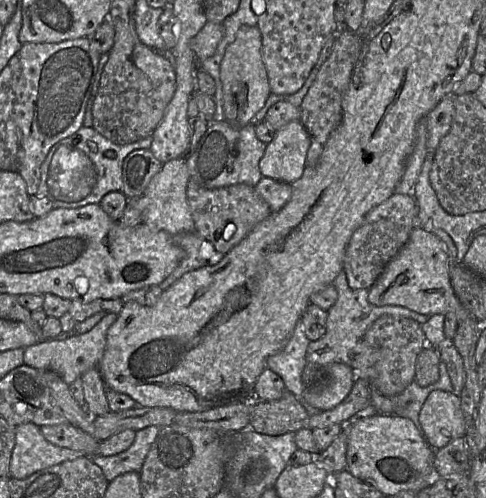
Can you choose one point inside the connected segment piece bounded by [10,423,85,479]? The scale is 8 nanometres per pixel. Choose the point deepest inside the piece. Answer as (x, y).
(32, 452)

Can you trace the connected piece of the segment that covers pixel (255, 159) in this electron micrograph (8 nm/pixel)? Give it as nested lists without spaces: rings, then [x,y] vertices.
[[[314,66],[304,85],[294,94],[278,95],[271,92],[263,108],[256,113],[254,123],[252,122],[244,127],[235,127],[227,121],[211,121],[197,147],[186,159],[189,179],[194,180],[199,186],[206,189],[222,188],[234,184],[247,184],[256,187],[262,178],[259,162],[264,155],[267,144],[257,138],[255,125],[264,121],[269,108],[278,101],[287,101],[300,108],[303,98],[314,82],[318,71],[319,67]]]

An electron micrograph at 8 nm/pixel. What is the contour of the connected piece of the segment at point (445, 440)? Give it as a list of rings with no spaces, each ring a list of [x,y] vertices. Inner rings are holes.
[[[432,391],[419,413],[419,423],[426,442],[434,450],[464,437],[466,426],[460,397],[454,392]]]

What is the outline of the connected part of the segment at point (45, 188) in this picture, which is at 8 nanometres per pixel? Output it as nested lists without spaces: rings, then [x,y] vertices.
[[[82,126],[73,135],[55,144],[41,165],[41,180],[35,196],[48,198],[54,208],[79,208],[99,204],[109,192],[122,191],[123,160],[131,152],[150,149],[152,136],[119,145],[92,127]]]

